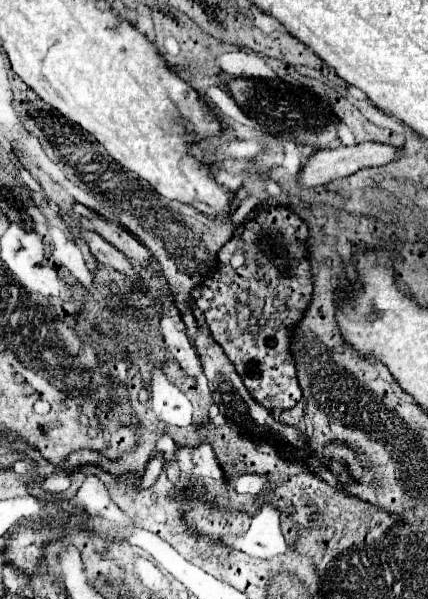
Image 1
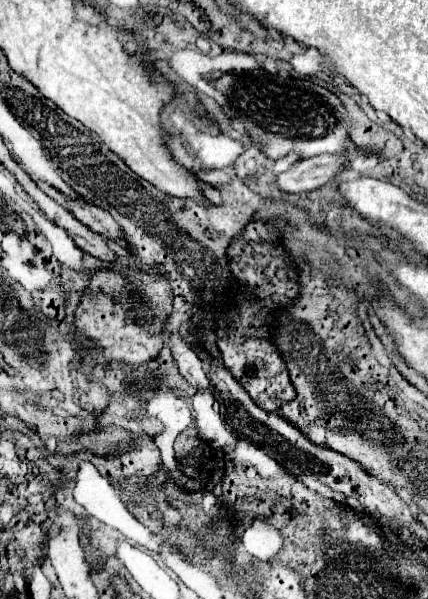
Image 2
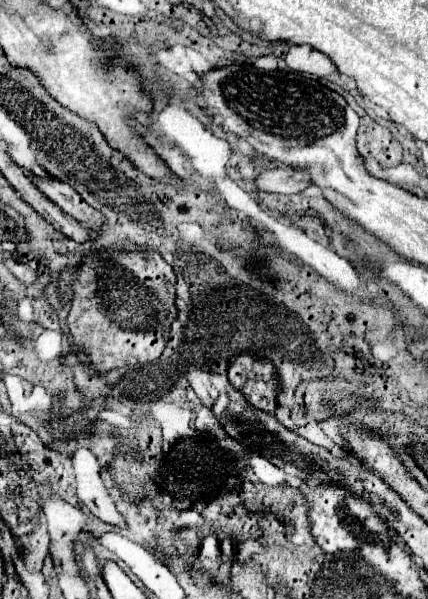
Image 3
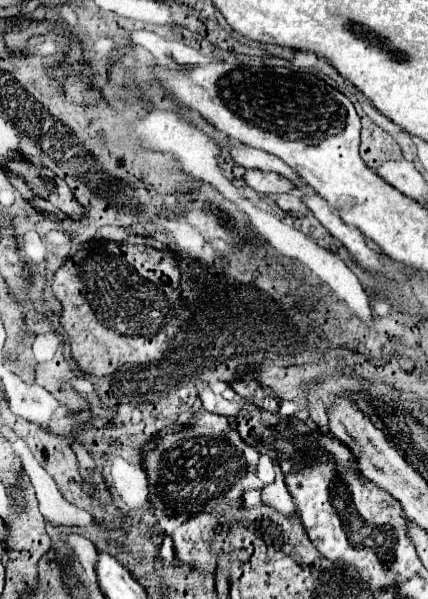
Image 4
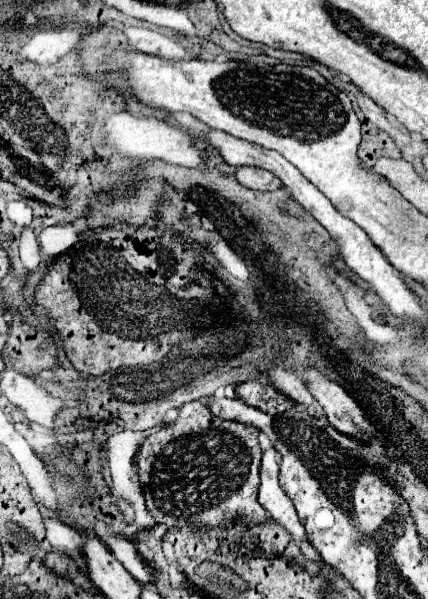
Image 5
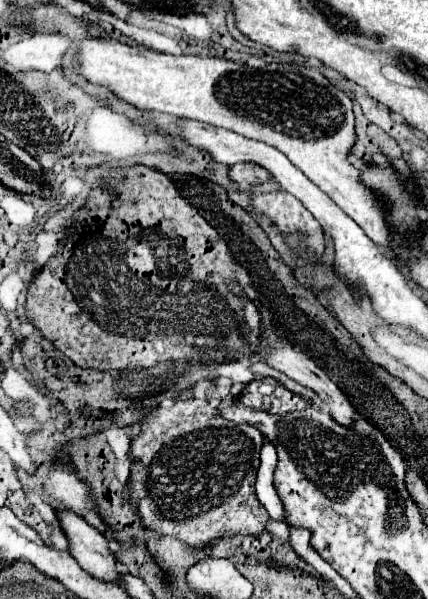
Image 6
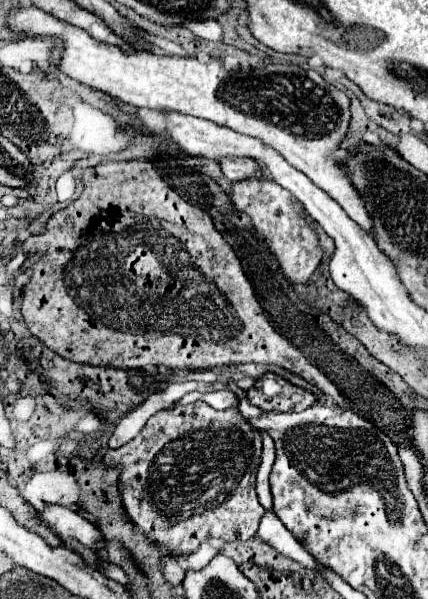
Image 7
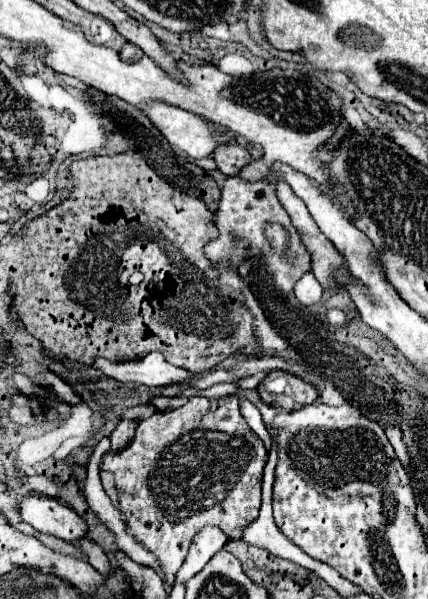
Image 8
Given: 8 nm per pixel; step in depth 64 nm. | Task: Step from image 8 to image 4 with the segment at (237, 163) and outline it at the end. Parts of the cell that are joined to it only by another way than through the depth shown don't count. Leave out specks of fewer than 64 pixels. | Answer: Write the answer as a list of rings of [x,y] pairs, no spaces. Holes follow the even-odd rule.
[[[246,170],[242,180],[256,192],[262,194],[270,194],[270,192],[290,192],[294,190],[292,184],[280,180],[280,176],[276,176],[274,172],[262,172],[262,170]]]

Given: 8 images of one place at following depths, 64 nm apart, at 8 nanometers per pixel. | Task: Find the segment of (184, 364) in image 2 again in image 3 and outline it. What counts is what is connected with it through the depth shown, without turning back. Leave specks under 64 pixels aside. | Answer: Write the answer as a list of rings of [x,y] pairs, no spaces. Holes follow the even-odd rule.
[[[190,366],[188,368],[188,380],[190,380],[190,386],[194,388],[196,396],[204,402],[204,406],[212,408],[214,406],[214,396],[212,396],[212,386],[210,386],[210,378],[204,370],[196,368],[196,366]]]

